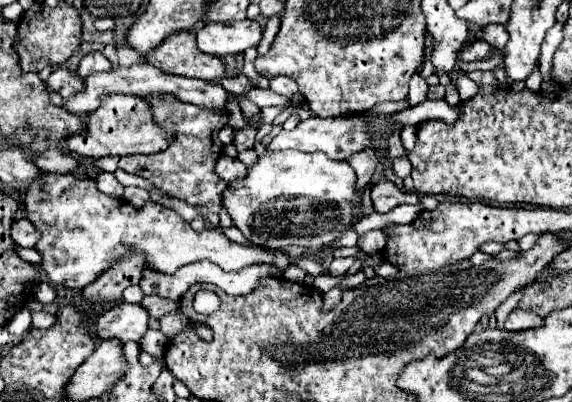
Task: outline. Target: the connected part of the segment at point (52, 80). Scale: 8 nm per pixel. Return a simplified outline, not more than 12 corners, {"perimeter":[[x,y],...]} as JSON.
{"perimeter":[[58,67],[46,85],[70,97],[84,81],[70,69]]}

